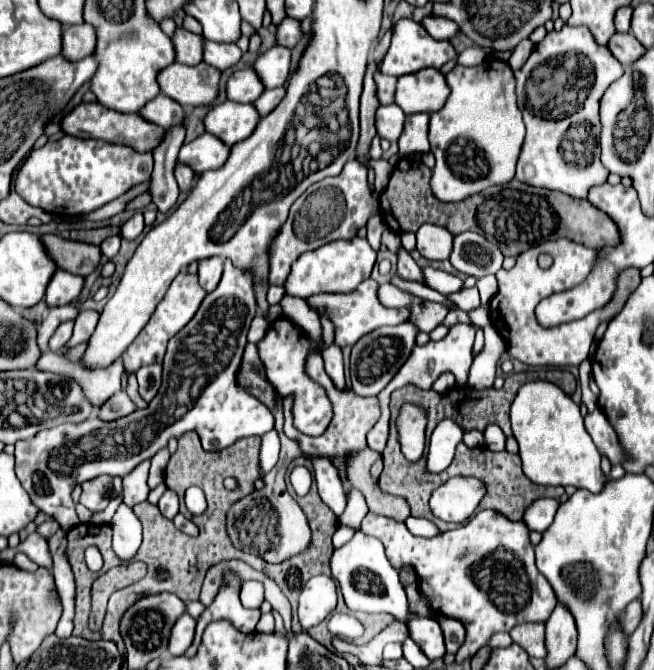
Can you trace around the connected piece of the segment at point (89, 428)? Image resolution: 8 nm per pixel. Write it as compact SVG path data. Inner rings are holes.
M225 260L219 286L205 296L189 324L169 340L163 360L163 384L145 410L135 410L115 422L103 422L91 416L79 424L41 430L35 438L15 444L15 472L31 502L55 518L61 530L67 532L79 524L71 500L77 482L101 474L123 478L139 462L149 460L157 450L165 448L171 436L179 438L189 430L201 436L205 450L223 450L239 438L263 436L273 430L275 420L269 408L245 394L235 380L255 310L257 302L251 276L235 268L231 260Z

